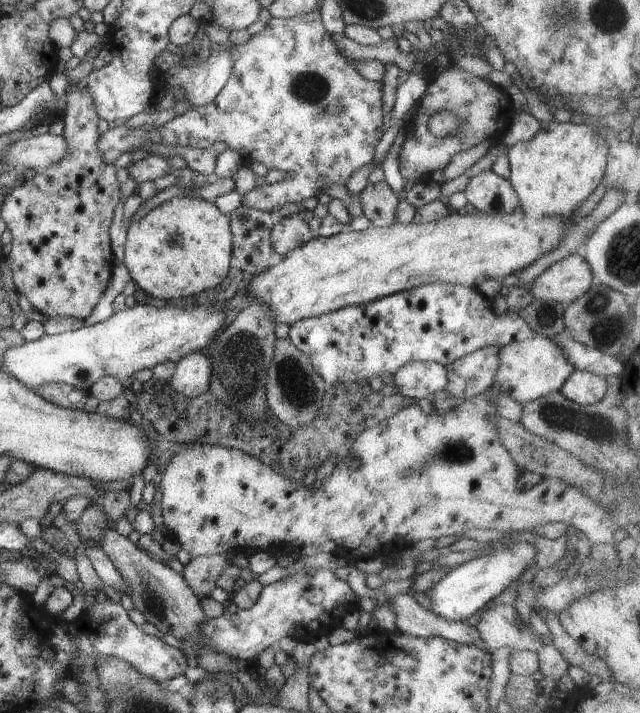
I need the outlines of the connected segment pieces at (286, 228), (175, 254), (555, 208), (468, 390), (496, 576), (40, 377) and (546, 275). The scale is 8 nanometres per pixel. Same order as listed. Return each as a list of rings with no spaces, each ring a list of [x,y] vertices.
[[[296,214],[284,217],[272,228],[270,235],[272,248],[282,257],[310,239],[312,235],[308,223],[298,218]]]
[[[174,197],[141,220],[130,224],[126,235],[123,263],[131,278],[137,282],[137,287],[158,298],[176,300],[176,296],[190,296],[212,288],[226,278],[231,267],[232,233],[229,215],[222,213],[214,203],[206,199]]]
[[[548,121],[540,124],[540,130],[531,139],[508,149],[509,179],[526,213],[570,216],[600,184],[609,146],[605,136],[586,123]]]
[[[488,345],[447,365],[445,390],[449,396],[471,399],[492,386],[499,365],[499,348],[498,345]]]
[[[512,540],[511,545],[504,543],[494,552],[458,565],[428,592],[431,611],[445,619],[466,622],[488,602],[504,592],[512,582],[518,580],[536,561],[536,553],[533,542]]]
[[[136,303],[134,308],[126,307],[95,325],[57,335],[45,334],[38,340],[25,340],[24,344],[8,348],[2,370],[34,390],[44,383],[66,383],[88,391],[100,377],[109,375],[124,382],[138,370],[153,369],[168,361],[177,363],[188,353],[205,351],[204,348],[218,339],[227,327],[224,318],[224,304],[182,308]]]
[[[571,253],[535,278],[530,290],[534,299],[569,304],[587,293],[594,281],[588,261],[578,253]]]

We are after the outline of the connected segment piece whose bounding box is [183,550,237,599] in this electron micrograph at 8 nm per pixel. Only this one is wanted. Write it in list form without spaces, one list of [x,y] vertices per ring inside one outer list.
[[[222,550],[215,555],[192,557],[184,565],[183,577],[192,592],[200,599],[210,596],[211,590],[216,587],[216,580],[228,565],[230,558],[236,555],[235,550]]]

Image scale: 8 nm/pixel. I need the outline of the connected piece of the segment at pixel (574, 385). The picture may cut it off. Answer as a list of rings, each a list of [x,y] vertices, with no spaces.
[[[576,369],[559,391],[572,402],[593,405],[605,397],[606,379],[600,375]]]

